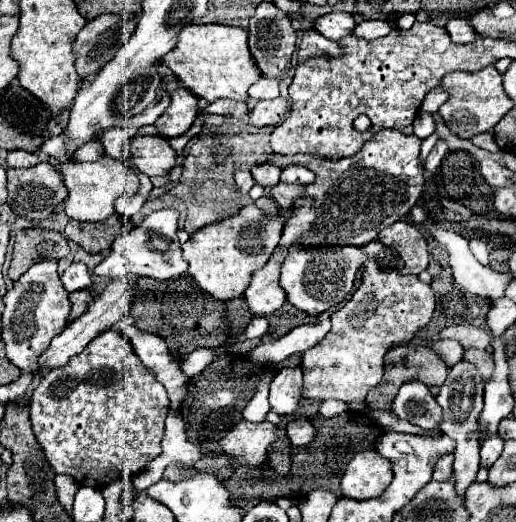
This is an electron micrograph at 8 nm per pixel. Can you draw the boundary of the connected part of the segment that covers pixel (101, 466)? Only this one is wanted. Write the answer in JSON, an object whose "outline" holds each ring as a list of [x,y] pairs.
{"outline":[[[112,328],[98,334],[78,356],[70,358],[66,366],[50,370],[30,398],[32,430],[52,470],[56,474],[72,476],[80,486],[92,486],[98,490],[116,478],[136,476],[160,454],[166,414],[166,390],[156,380],[154,372],[138,360],[130,340]]]}

